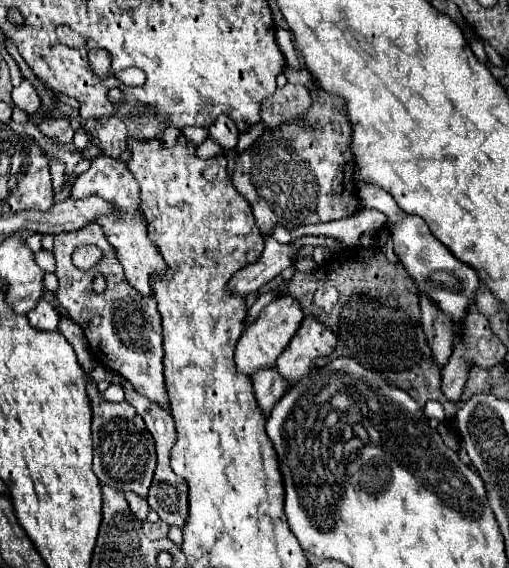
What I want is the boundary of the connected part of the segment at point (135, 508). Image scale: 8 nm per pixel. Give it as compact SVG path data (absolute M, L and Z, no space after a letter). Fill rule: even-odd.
M125 493L125 497L127 497L127 503L129 503L131 511L135 513L135 517L141 519L141 521L145 521L145 519L147 519L147 513L149 513L147 501L145 501L143 497L135 495L135 493Z

